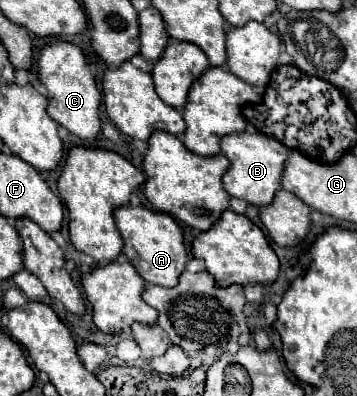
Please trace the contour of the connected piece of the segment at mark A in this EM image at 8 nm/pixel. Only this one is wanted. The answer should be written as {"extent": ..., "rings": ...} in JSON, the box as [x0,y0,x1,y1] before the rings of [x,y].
{"extent":[114,206,188,288],"rings":[[[118,206],[114,210],[114,220],[116,226],[122,234],[124,248],[122,254],[126,260],[136,268],[136,272],[148,282],[148,284],[158,284],[172,288],[178,284],[178,276],[184,272],[184,266],[188,262],[188,252],[184,246],[184,236],[176,220],[168,214],[152,212],[146,206]]]}

